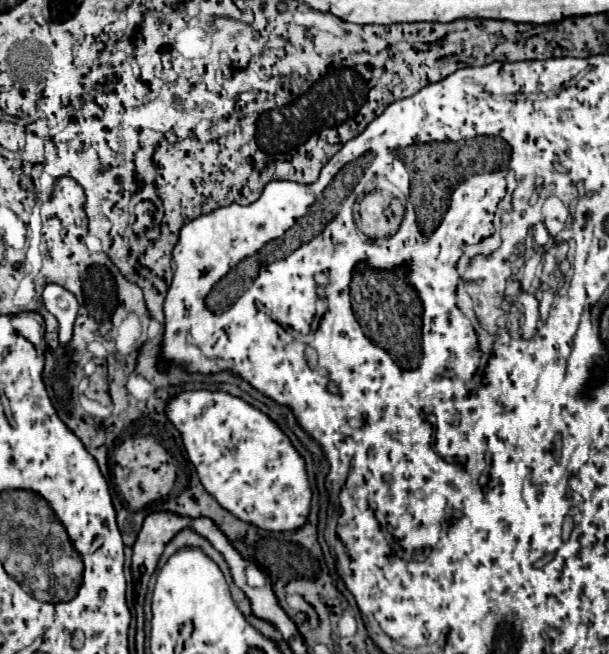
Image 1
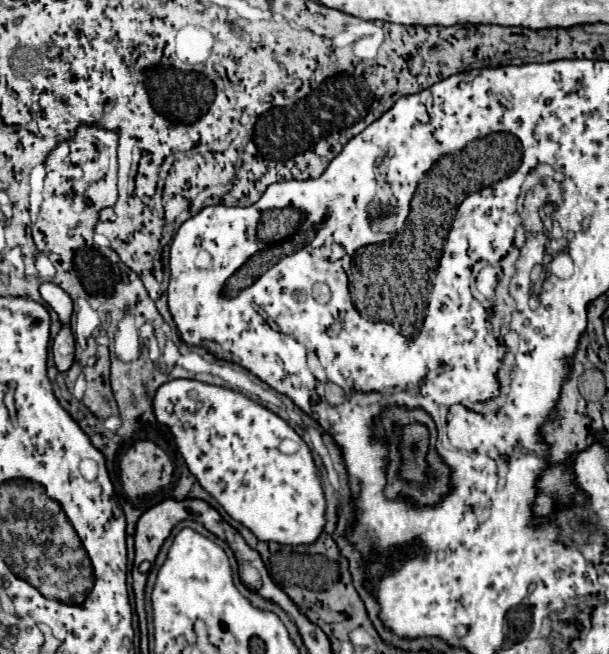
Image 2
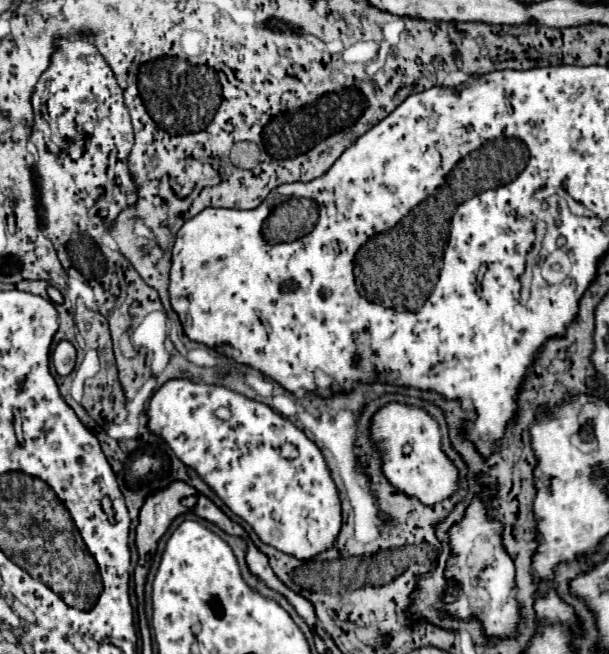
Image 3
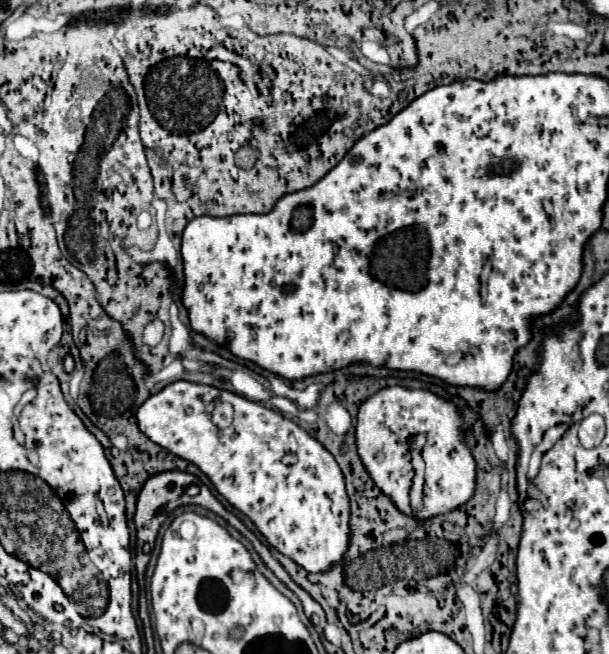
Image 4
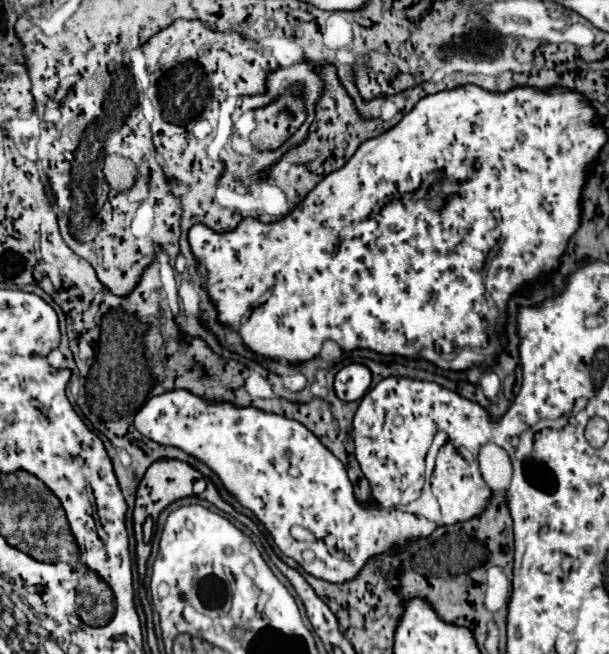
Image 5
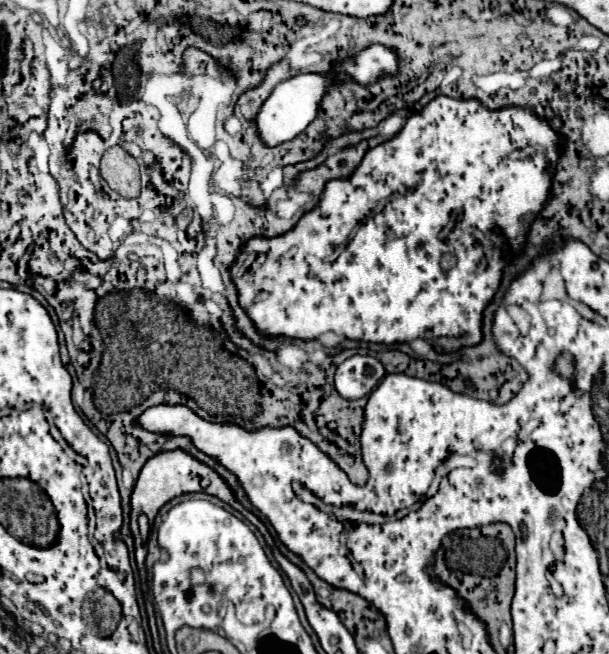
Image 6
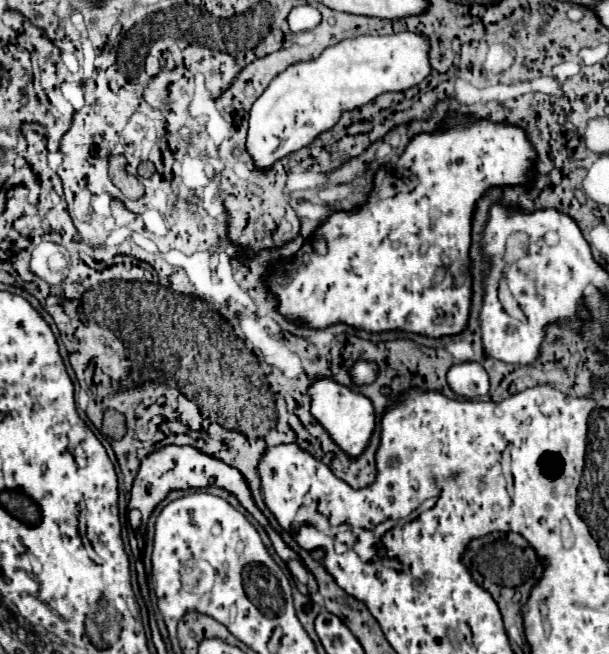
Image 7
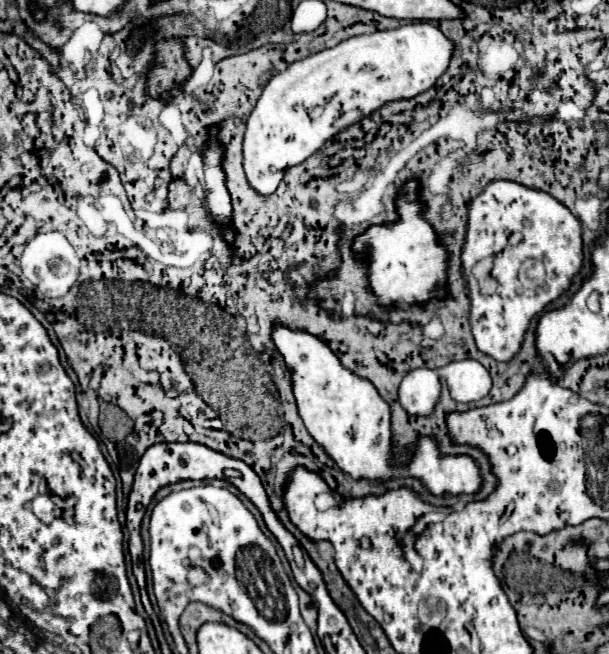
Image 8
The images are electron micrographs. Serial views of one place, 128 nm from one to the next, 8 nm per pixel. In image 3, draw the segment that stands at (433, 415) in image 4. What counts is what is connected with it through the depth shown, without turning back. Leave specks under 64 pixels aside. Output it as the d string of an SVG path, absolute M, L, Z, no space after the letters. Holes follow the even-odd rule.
M402 404L384 406L374 416L372 436L382 452L384 474L388 476L388 480L392 484L398 484L402 492L408 492L408 496L416 496L420 502L432 506L456 490L458 472L456 472L454 464L440 450L438 424L420 408L402 406ZM404 444L406 445L404 446ZM402 446L404 446L403 452L410 452L412 449L412 454L404 456Z

